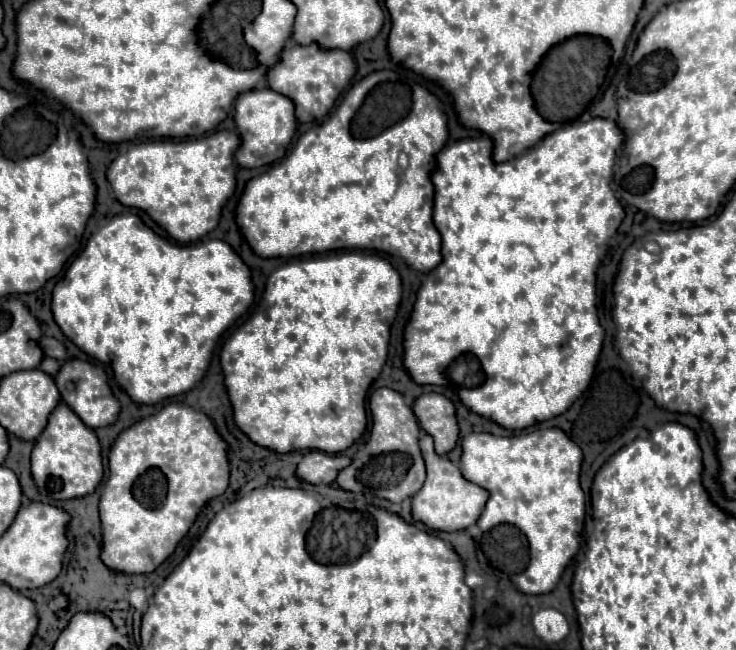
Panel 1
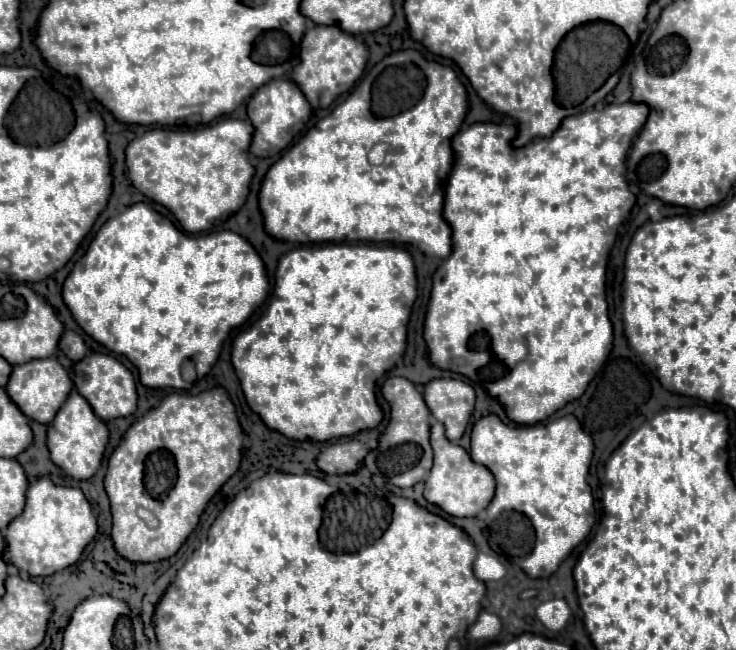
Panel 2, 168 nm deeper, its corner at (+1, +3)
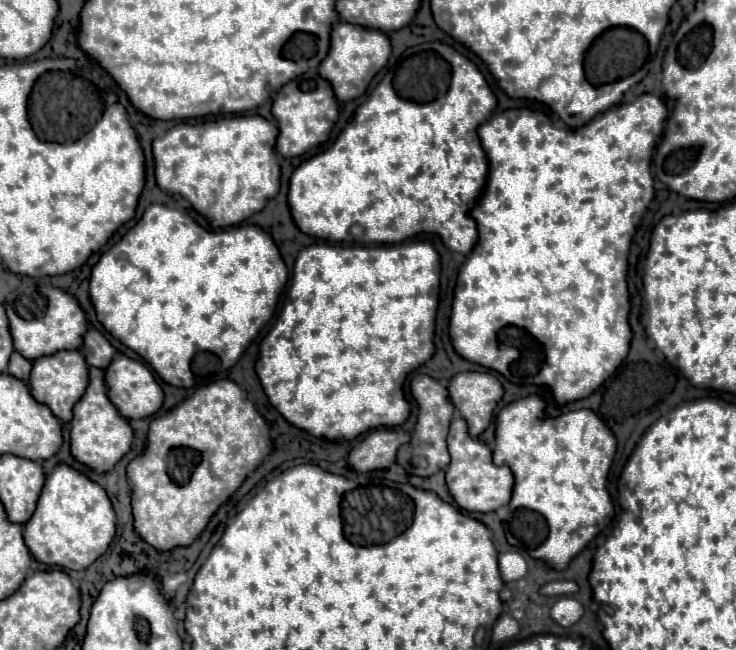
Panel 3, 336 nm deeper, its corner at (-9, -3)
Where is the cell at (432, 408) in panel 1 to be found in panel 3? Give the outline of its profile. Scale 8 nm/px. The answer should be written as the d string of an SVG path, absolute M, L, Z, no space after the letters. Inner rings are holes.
M460 372L450 380L448 390L474 438L488 428L494 408L504 396L500 380L490 372Z

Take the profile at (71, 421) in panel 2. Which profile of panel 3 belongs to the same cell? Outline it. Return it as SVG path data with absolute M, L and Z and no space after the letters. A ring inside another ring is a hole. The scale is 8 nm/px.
M90 368L90 384L86 394L74 406L74 418L70 422L70 452L72 456L90 466L96 472L108 472L126 452L132 448L134 432L126 418L120 416L118 408L108 398L104 370Z

